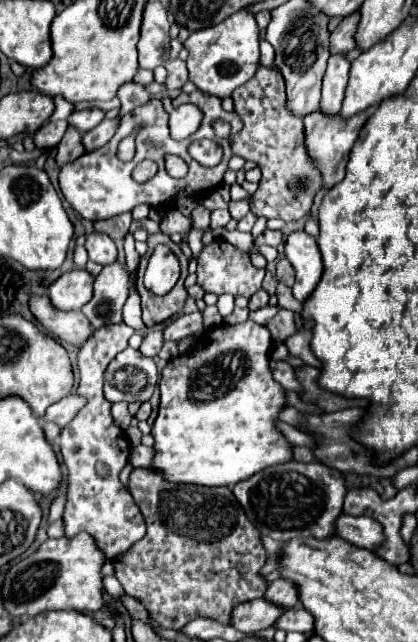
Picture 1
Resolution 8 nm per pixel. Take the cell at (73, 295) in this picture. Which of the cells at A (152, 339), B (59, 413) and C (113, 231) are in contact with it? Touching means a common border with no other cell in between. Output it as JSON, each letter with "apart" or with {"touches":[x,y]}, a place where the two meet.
{"A":"apart","B":"apart","C":"apart"}

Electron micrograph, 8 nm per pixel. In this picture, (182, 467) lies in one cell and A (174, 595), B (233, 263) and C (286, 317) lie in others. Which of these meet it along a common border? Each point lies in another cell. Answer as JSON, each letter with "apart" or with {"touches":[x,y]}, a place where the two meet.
{"A":{"touches":[186,483]},"B":"apart","C":{"touches":[269,332]}}

